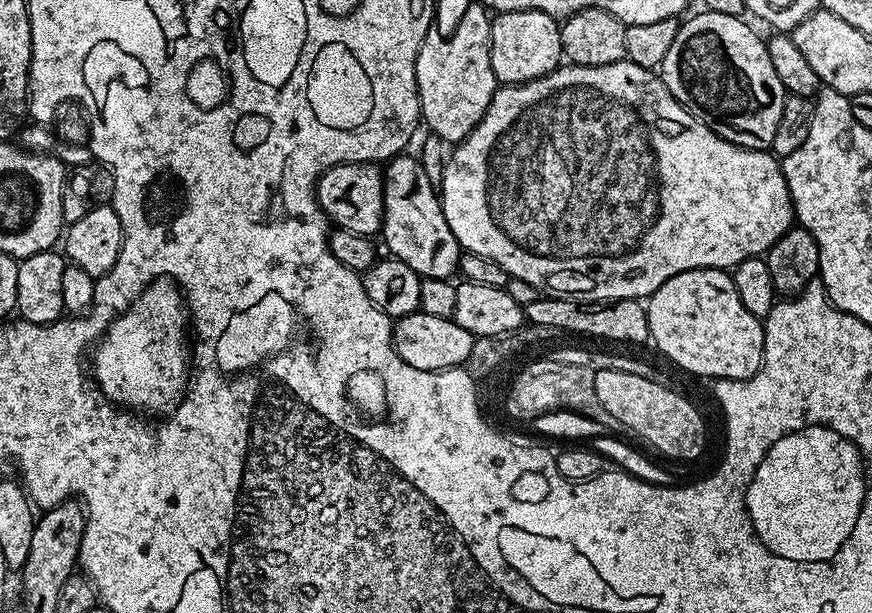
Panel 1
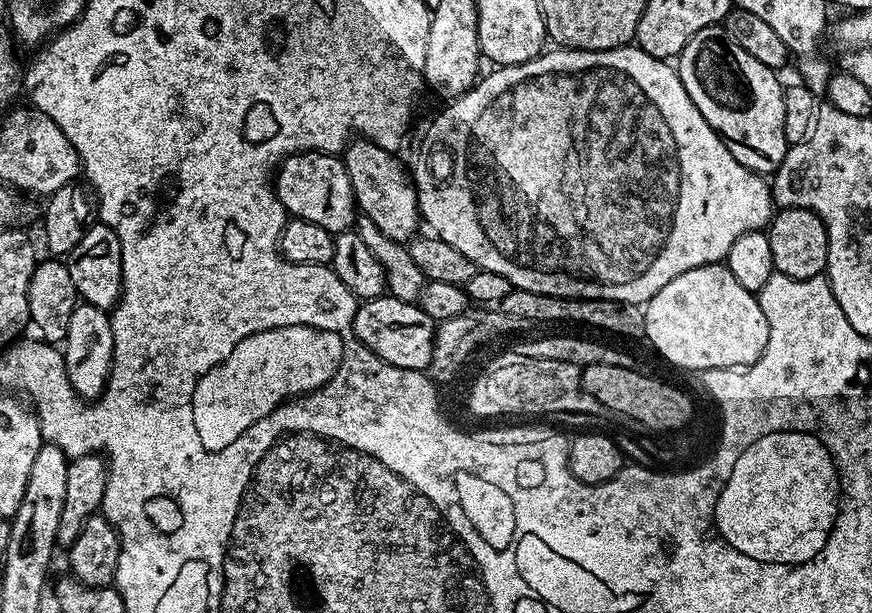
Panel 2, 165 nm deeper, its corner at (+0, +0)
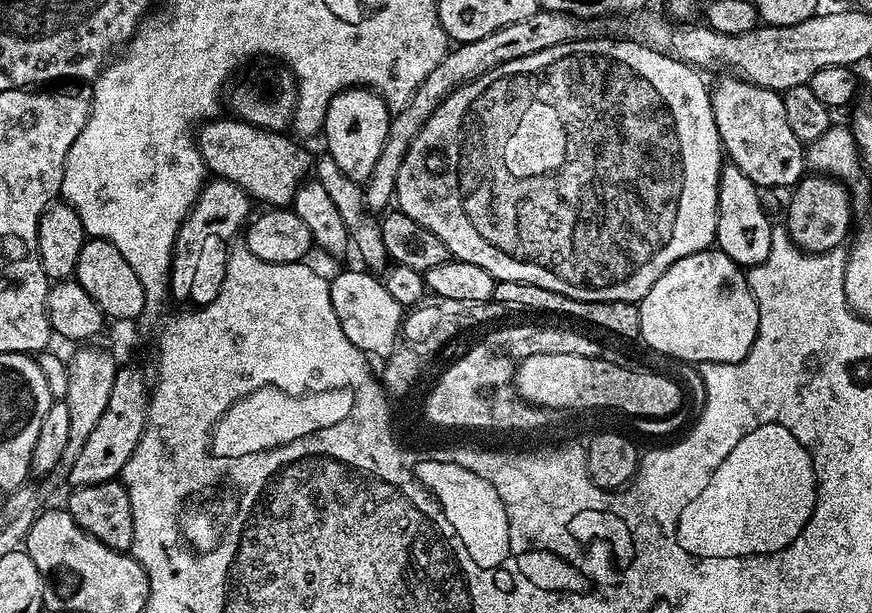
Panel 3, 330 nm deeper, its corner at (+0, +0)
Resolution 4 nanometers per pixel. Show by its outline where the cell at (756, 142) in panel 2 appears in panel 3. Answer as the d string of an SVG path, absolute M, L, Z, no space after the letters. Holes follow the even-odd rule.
M724 74L710 88L714 122L727 159L756 184L757 189L791 189L806 172L806 148L786 122L786 106L781 93L741 80L735 74Z

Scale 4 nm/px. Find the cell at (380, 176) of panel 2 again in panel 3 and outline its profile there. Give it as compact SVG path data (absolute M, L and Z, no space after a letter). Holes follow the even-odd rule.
M345 90L338 92L326 110L322 137L327 155L338 162L342 174L367 182L372 173L372 164L378 162L380 148L386 146L386 134L390 109L380 98L379 92L371 90Z

